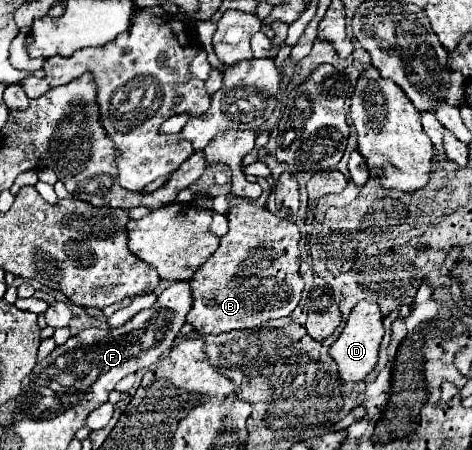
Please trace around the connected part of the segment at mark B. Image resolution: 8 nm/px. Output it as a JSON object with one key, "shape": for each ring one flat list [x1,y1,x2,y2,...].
{"shape":[[240,204,228,212,228,232,222,236,218,250,196,270,190,278,192,310,186,314,186,322,200,334,222,334,234,328,256,328,266,320,288,316,300,302,304,280,298,272,300,266,300,232,290,220,282,220,268,212,264,206]]}

